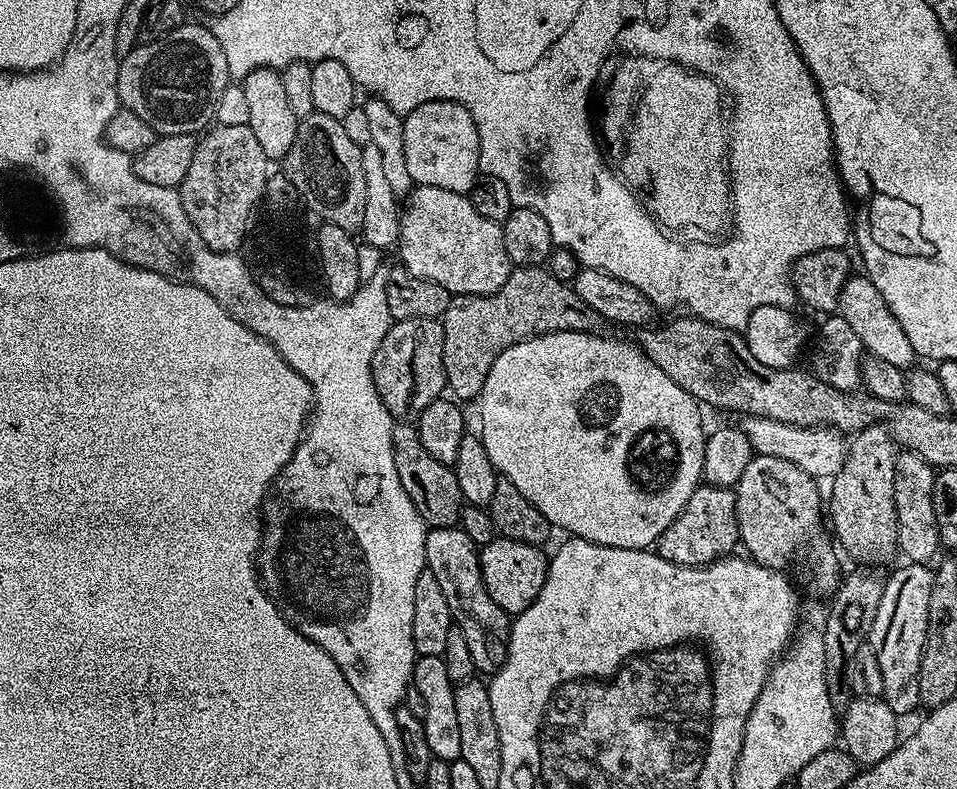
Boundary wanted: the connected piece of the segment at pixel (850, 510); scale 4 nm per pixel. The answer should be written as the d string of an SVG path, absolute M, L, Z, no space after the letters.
M871 424L851 437L846 462L838 475L831 477L831 531L835 543L860 563L857 565L876 566L872 564L884 564L897 555L898 526L894 510L897 455L898 445L887 428L883 424Z

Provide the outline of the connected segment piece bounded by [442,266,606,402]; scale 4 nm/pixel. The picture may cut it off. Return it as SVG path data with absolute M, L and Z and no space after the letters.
M544 266L538 268L513 267L512 273L506 278L504 285L489 296L452 296L444 311L442 323L444 326L442 354L444 355L446 388L460 402L475 401L479 397L490 366L494 366L498 354L502 354L510 346L542 334L554 334L555 332L600 334L606 328L606 321L600 317L598 310L590 310L590 306L586 306L586 302L582 302L582 298L578 298L571 283L560 281Z

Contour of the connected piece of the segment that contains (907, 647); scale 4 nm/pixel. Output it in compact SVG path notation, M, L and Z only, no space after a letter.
M901 563L901 568L884 580L882 602L878 602L878 615L870 643L882 670L882 699L898 718L921 707L918 694L918 674L922 666L922 650L926 642L926 622L930 610L930 586L933 569L928 564Z

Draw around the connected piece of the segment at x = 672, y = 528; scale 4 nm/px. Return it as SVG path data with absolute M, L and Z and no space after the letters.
M701 483L700 487L690 494L690 502L666 526L666 530L656 539L655 551L675 564L699 568L712 564L733 551L732 547L740 544L740 531L736 517L736 494L731 488L716 488L713 484Z

